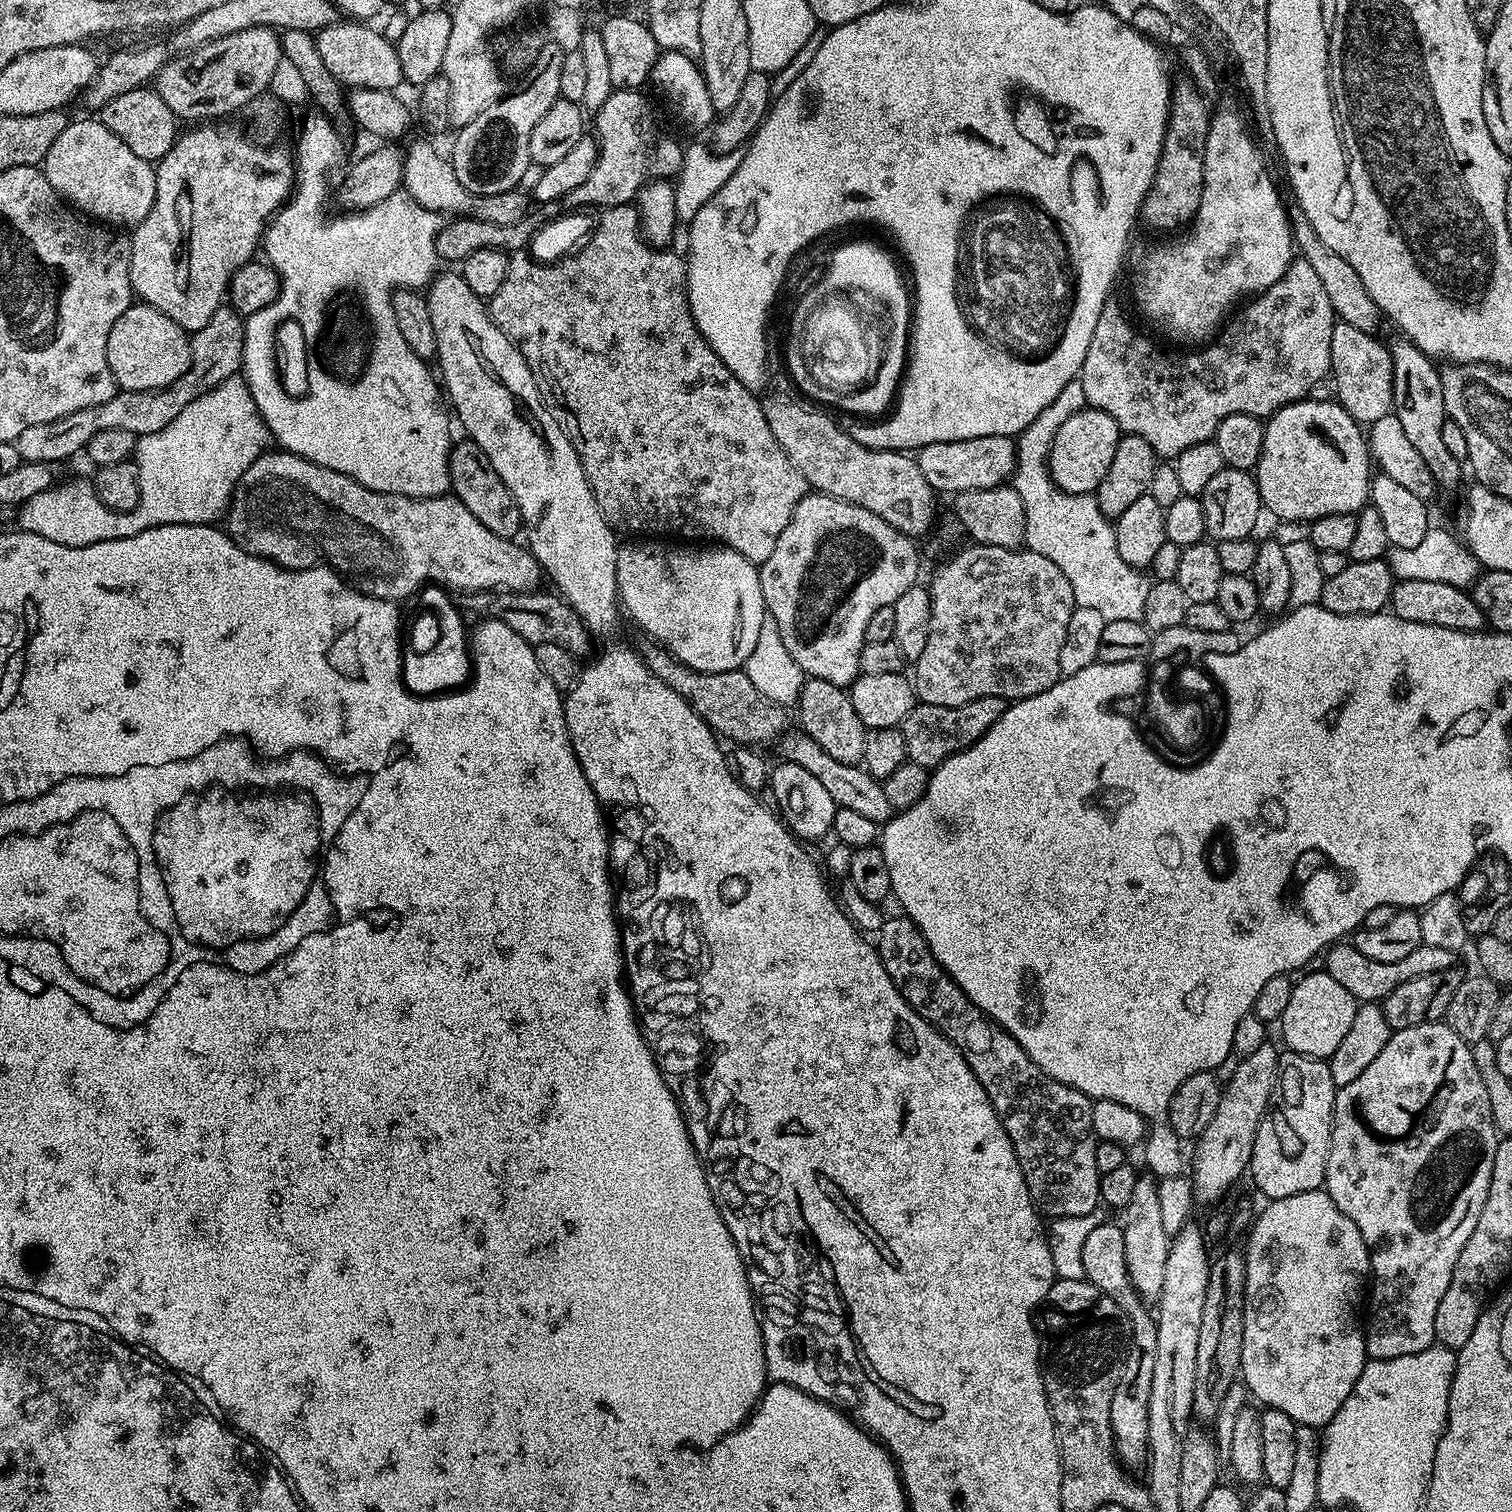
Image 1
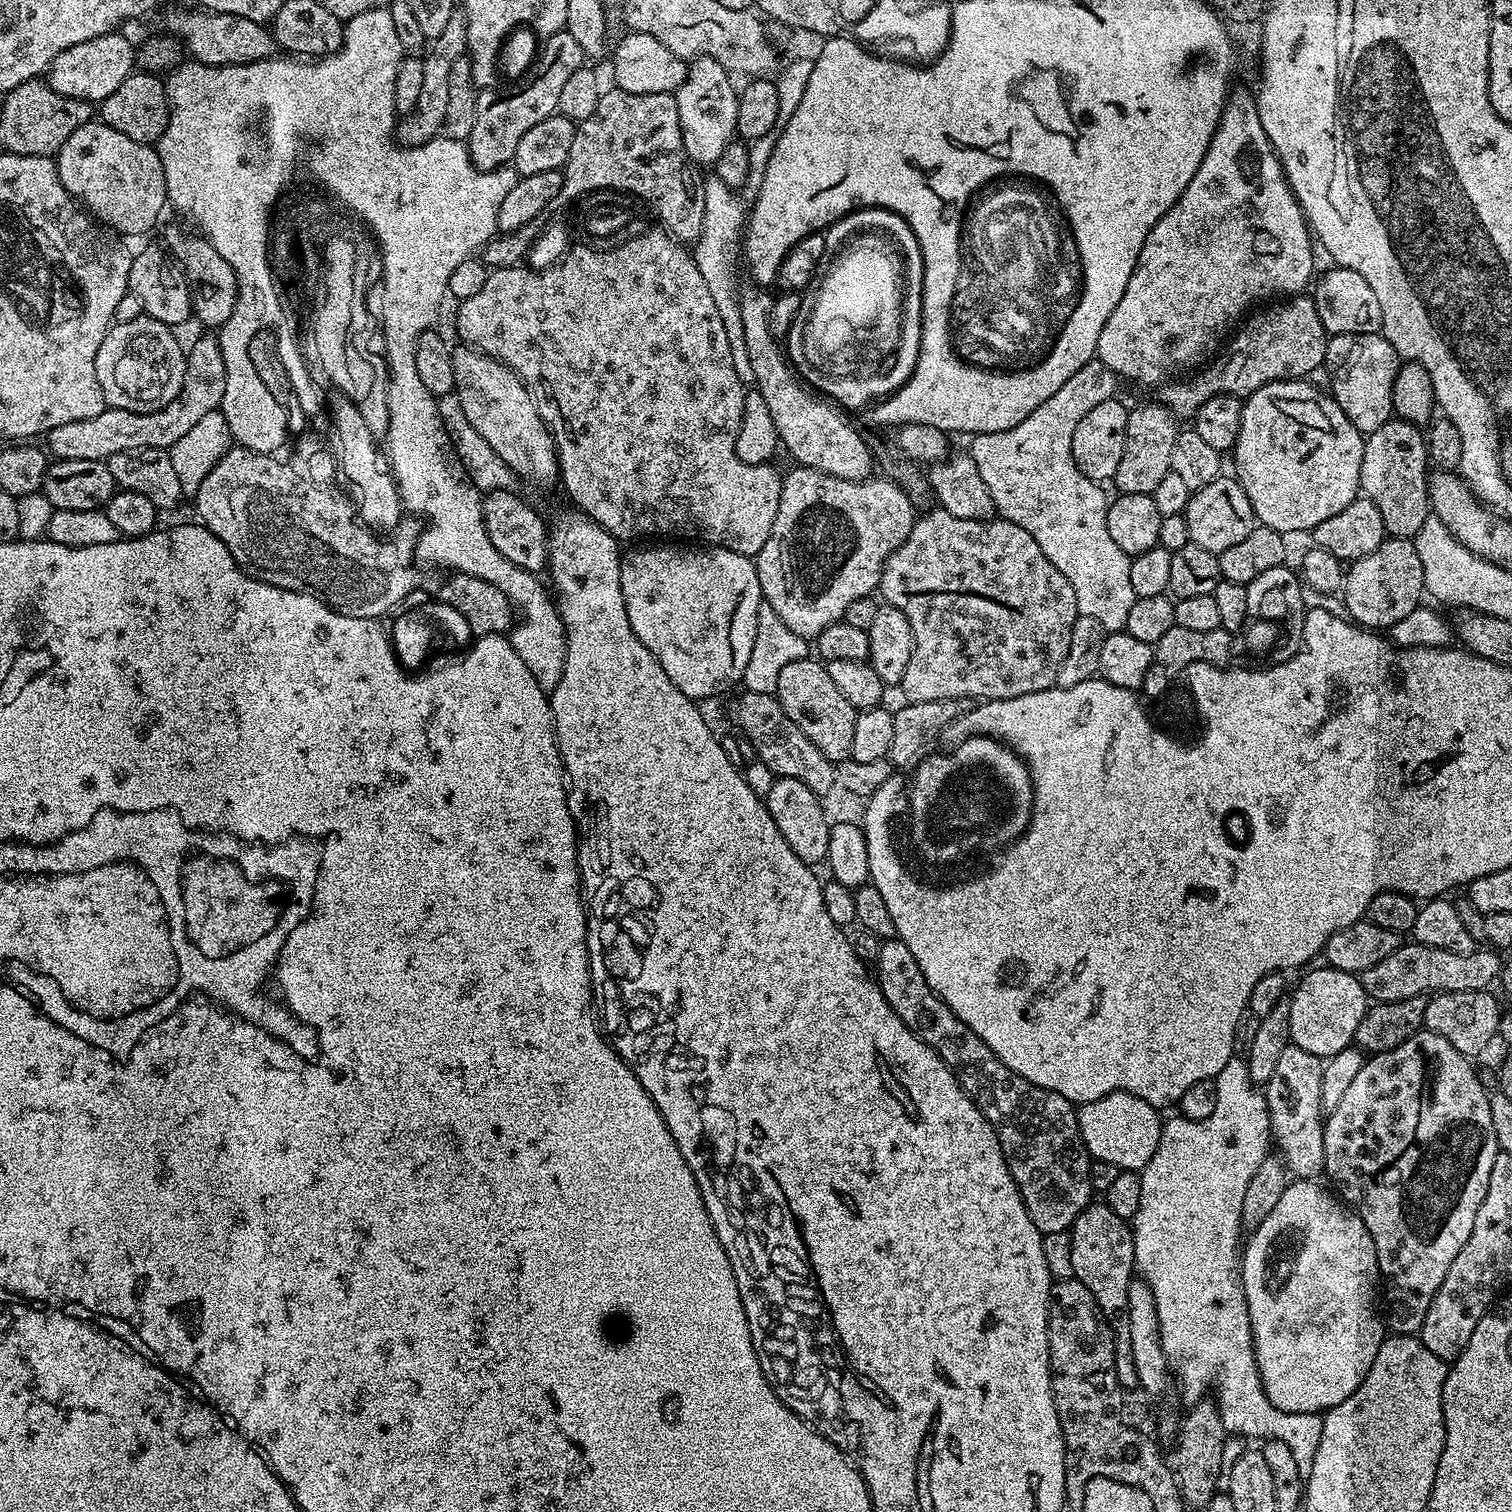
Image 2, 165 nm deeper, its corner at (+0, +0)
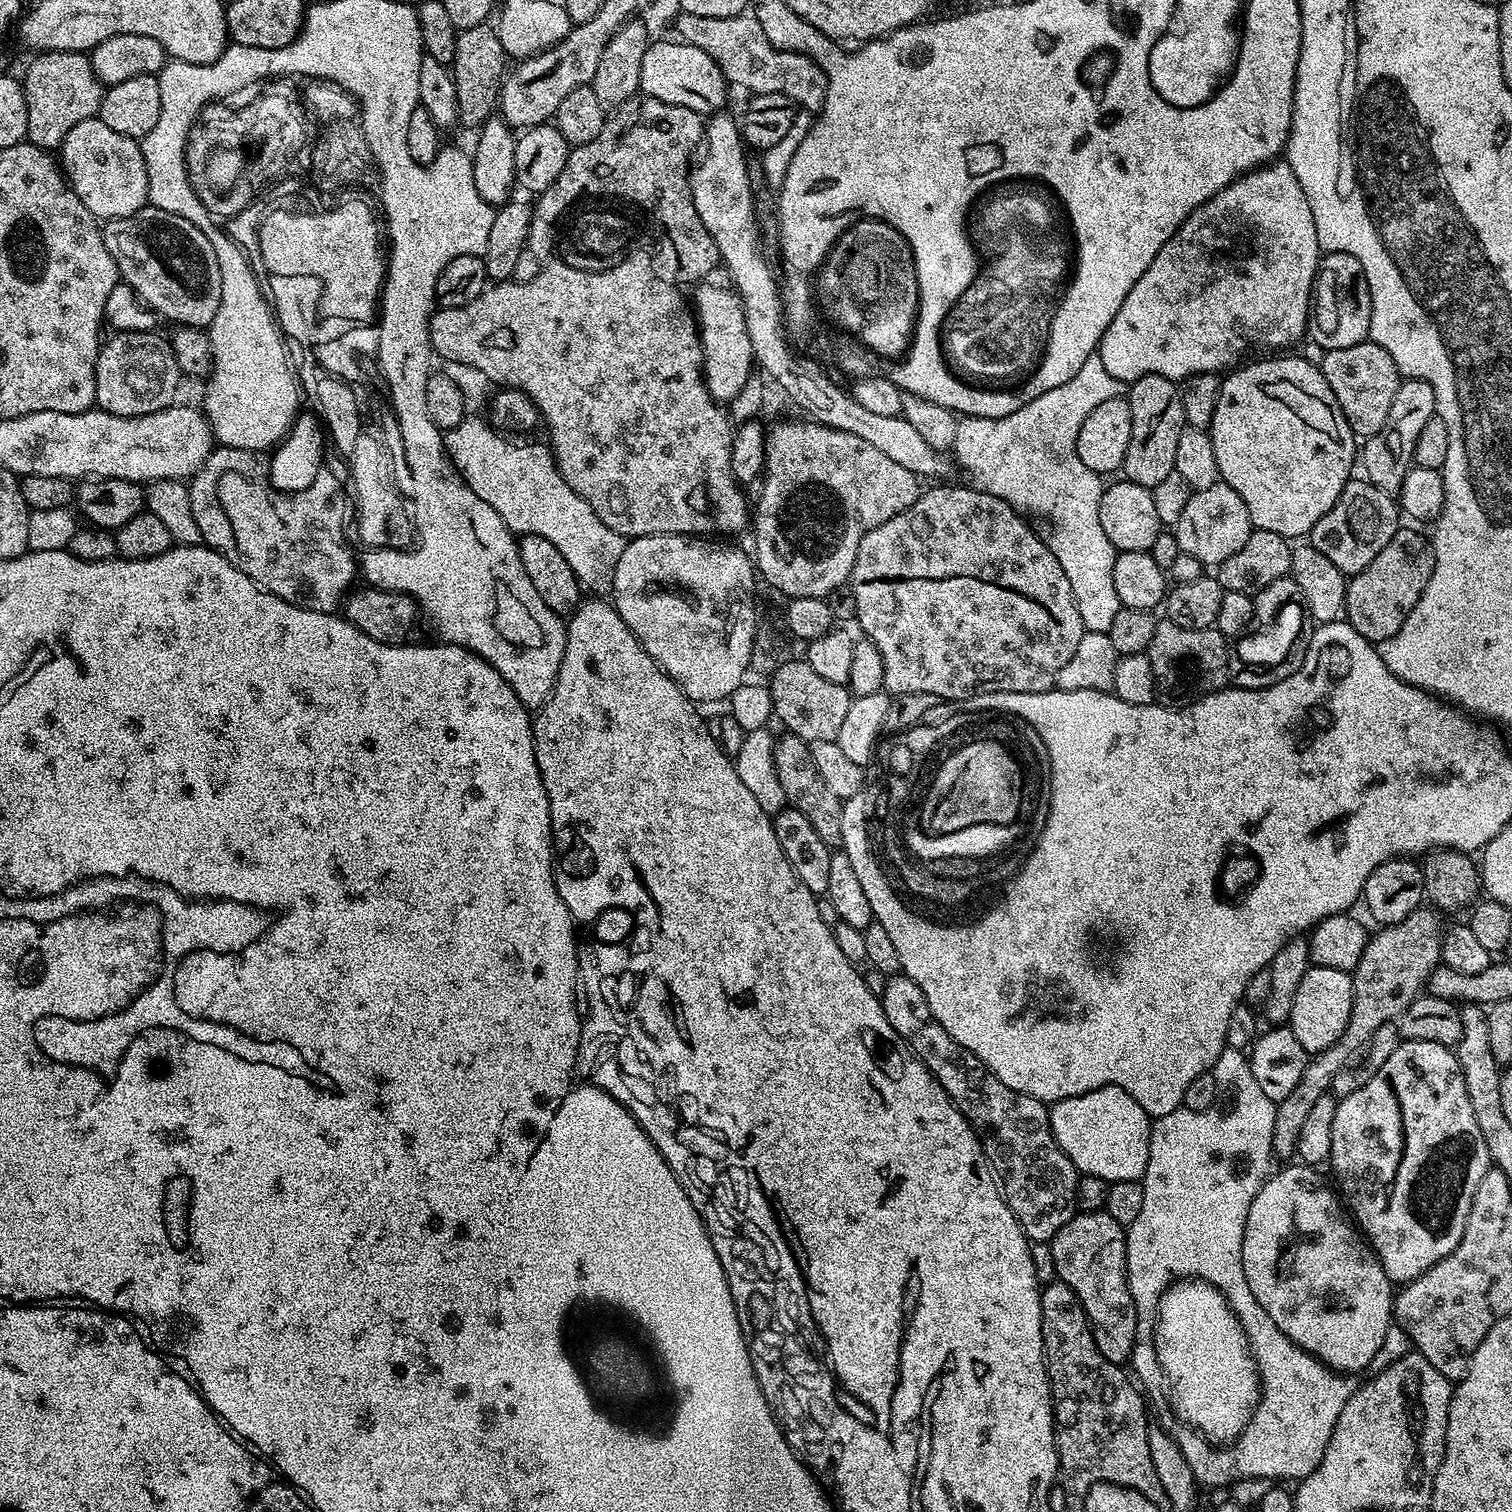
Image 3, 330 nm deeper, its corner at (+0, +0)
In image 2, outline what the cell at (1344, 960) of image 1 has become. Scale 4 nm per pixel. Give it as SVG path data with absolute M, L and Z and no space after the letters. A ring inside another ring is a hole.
M1404 942L1390 958L1382 958L1378 966L1370 966L1370 970L1359 973L1366 994L1373 1001L1394 1002L1402 998L1414 998L1428 993L1457 992L1458 990L1474 990L1483 992L1488 984L1497 983L1502 972L1502 956L1499 951L1477 950L1470 954L1450 954L1450 950L1438 950L1425 944Z

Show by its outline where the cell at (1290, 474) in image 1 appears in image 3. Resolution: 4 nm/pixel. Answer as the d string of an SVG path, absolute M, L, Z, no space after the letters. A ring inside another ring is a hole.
M1276 354L1273 355L1276 356L1273 360L1256 360L1253 364L1246 365L1245 368L1237 367L1221 379L1218 406L1214 408L1210 435L1214 446L1214 458L1218 458L1220 479L1230 486L1230 490L1234 490L1234 494L1238 494L1238 498L1242 498L1242 502L1246 502L1246 510L1250 514L1253 529L1270 530L1285 538L1293 538L1292 536L1304 538L1311 533L1318 518L1322 518L1322 514L1326 514L1326 510L1330 510L1330 506L1334 506L1334 502L1338 502L1338 494L1342 494L1342 490L1348 485L1348 481L1353 475L1352 463L1355 460L1357 463L1358 460L1358 440L1353 436L1350 426L1338 406L1338 398L1334 398L1334 390L1330 390L1330 386L1326 386L1326 378L1320 372L1319 367L1313 361L1311 364L1310 361L1303 360L1300 356L1284 355L1288 354Z

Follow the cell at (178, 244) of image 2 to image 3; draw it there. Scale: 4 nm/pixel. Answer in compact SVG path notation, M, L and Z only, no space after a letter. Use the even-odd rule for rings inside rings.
M159 210L151 214L144 216L135 212L103 225L106 250L114 258L120 280L129 284L157 317L164 319L165 316L176 326L207 329L214 322L214 314L221 309L222 274L218 254L214 254L210 238L194 222Z

